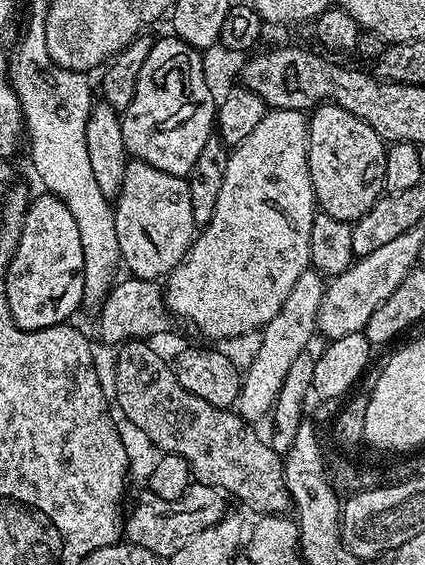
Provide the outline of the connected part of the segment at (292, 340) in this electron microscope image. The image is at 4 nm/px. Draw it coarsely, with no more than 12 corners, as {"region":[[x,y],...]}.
{"region":[[324,275],[297,276],[241,374],[237,412],[272,413],[317,334]]}

